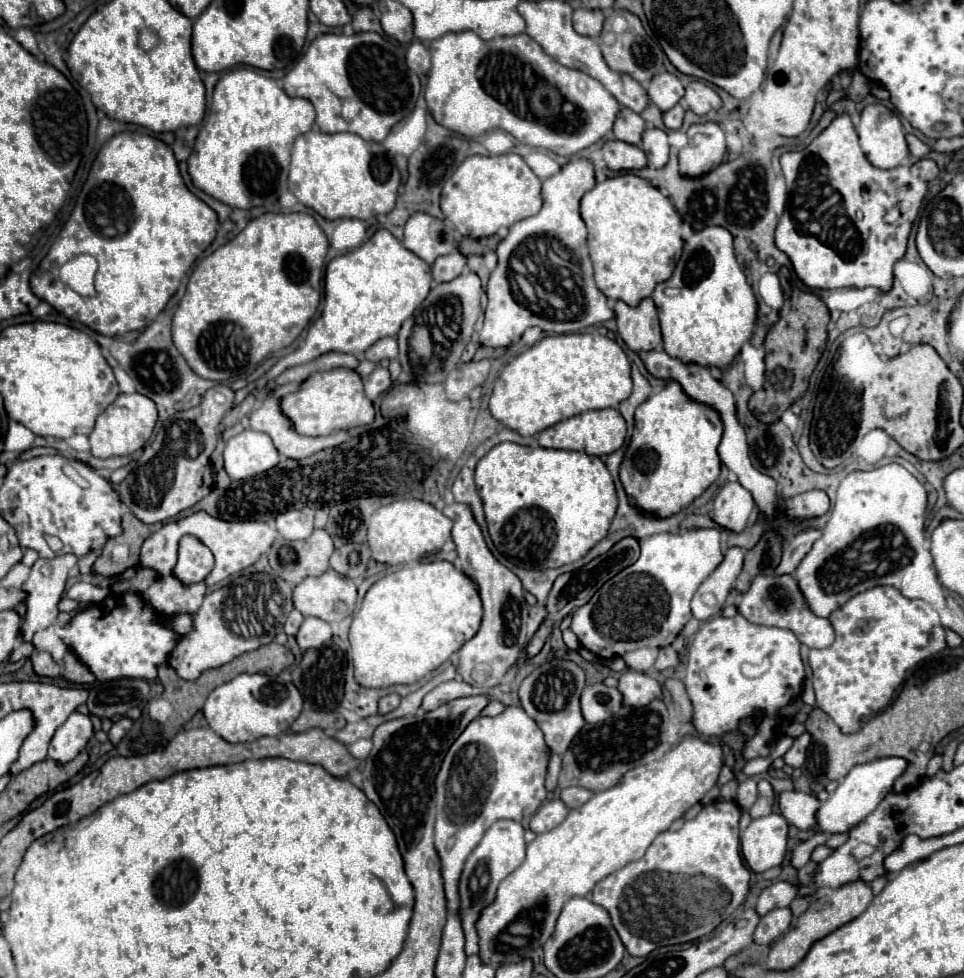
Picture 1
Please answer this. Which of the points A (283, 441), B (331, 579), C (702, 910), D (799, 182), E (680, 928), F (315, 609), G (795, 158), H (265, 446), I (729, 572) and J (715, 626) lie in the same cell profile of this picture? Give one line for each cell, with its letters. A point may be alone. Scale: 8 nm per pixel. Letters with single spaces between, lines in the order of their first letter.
A
B F
C E
D G
H
I
J

